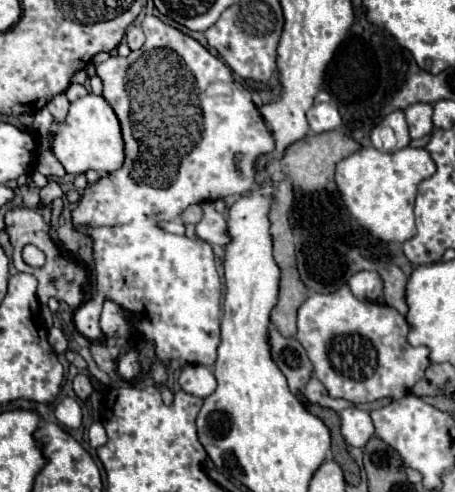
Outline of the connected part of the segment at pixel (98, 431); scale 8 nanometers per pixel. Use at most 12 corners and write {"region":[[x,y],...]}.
{"region":[[100,422],[90,428],[90,446],[106,444],[106,430]]}

